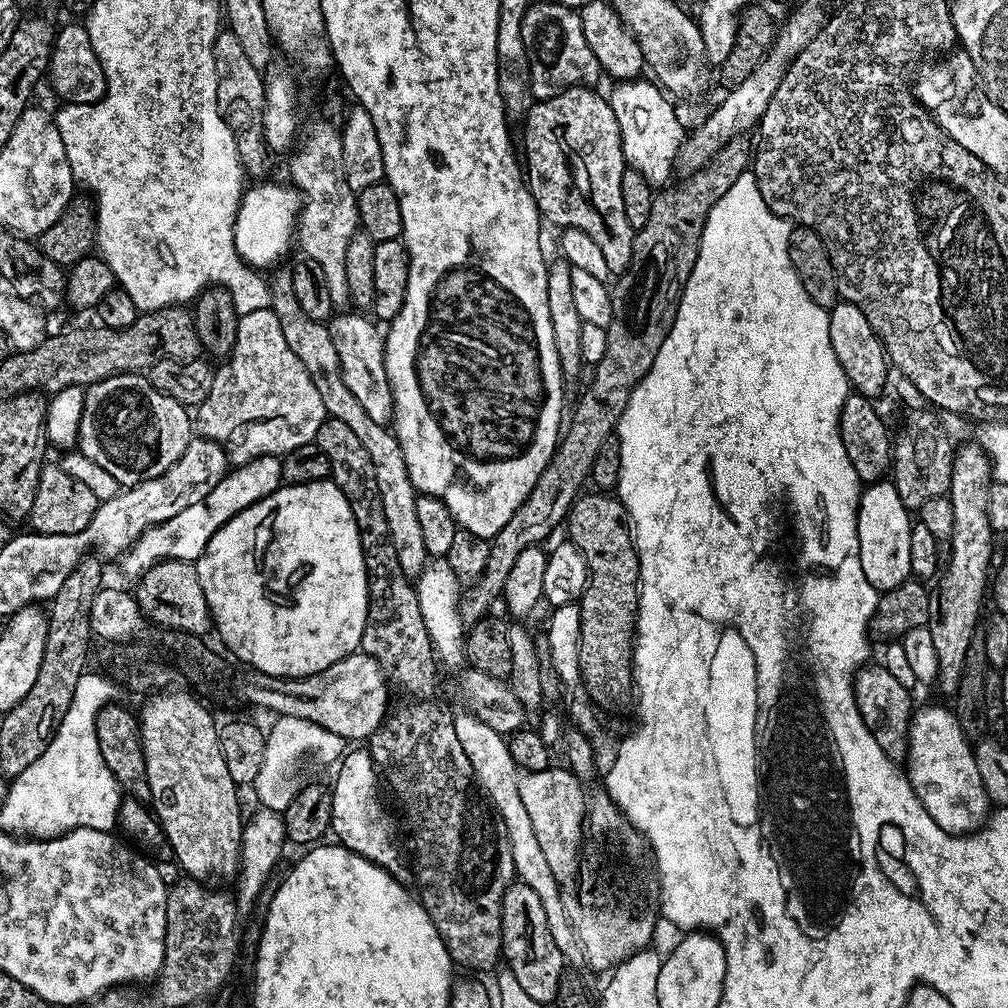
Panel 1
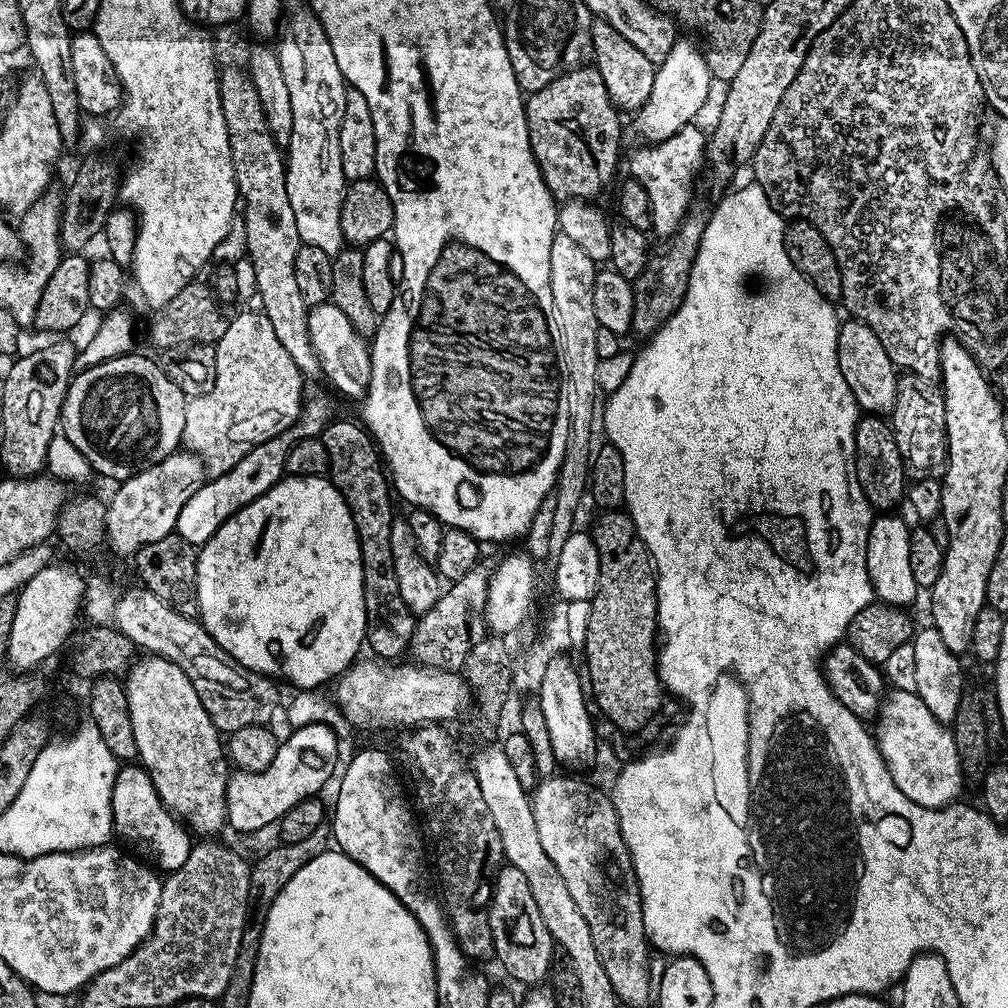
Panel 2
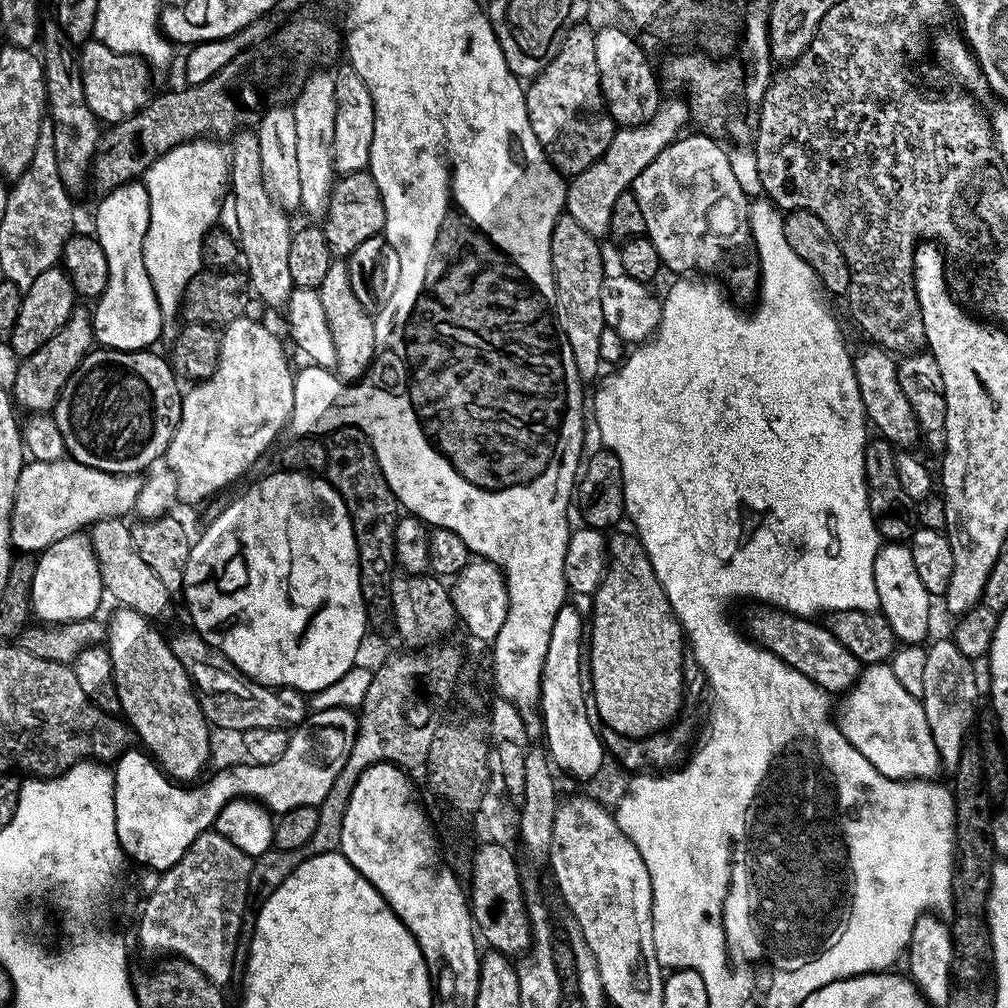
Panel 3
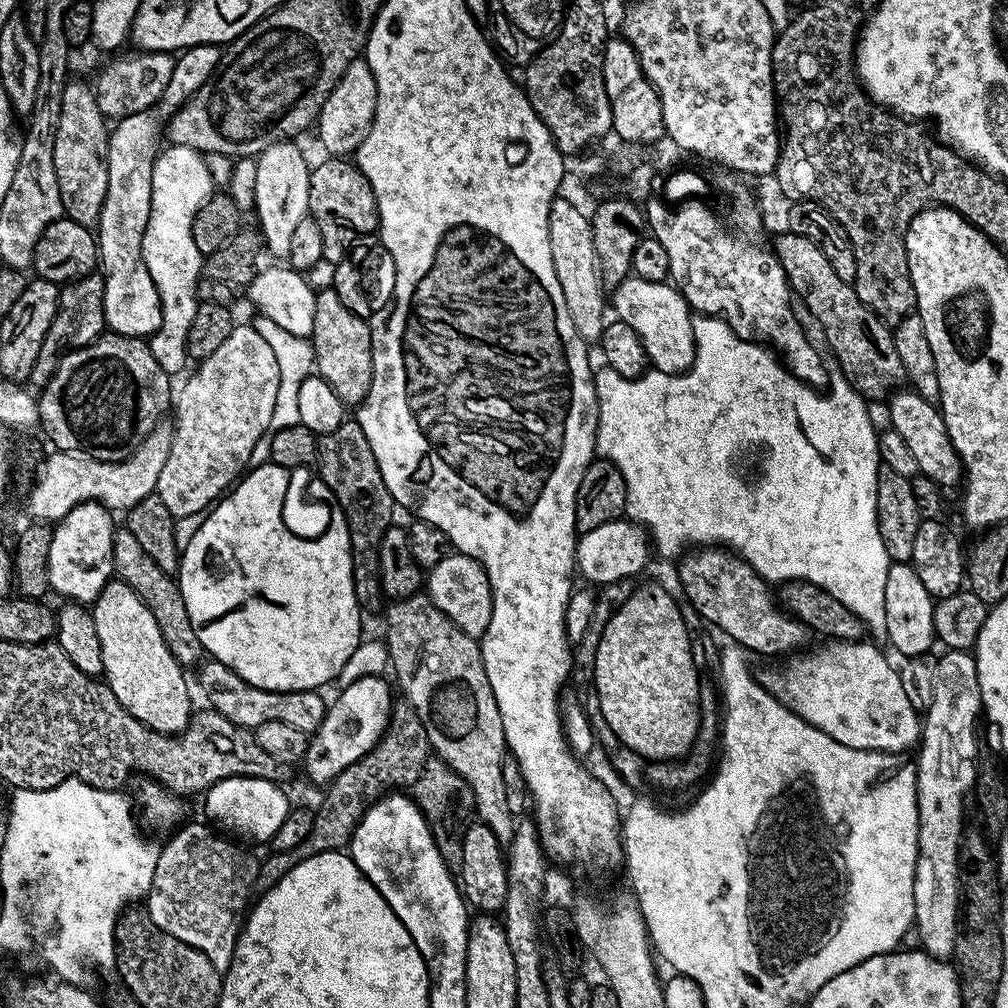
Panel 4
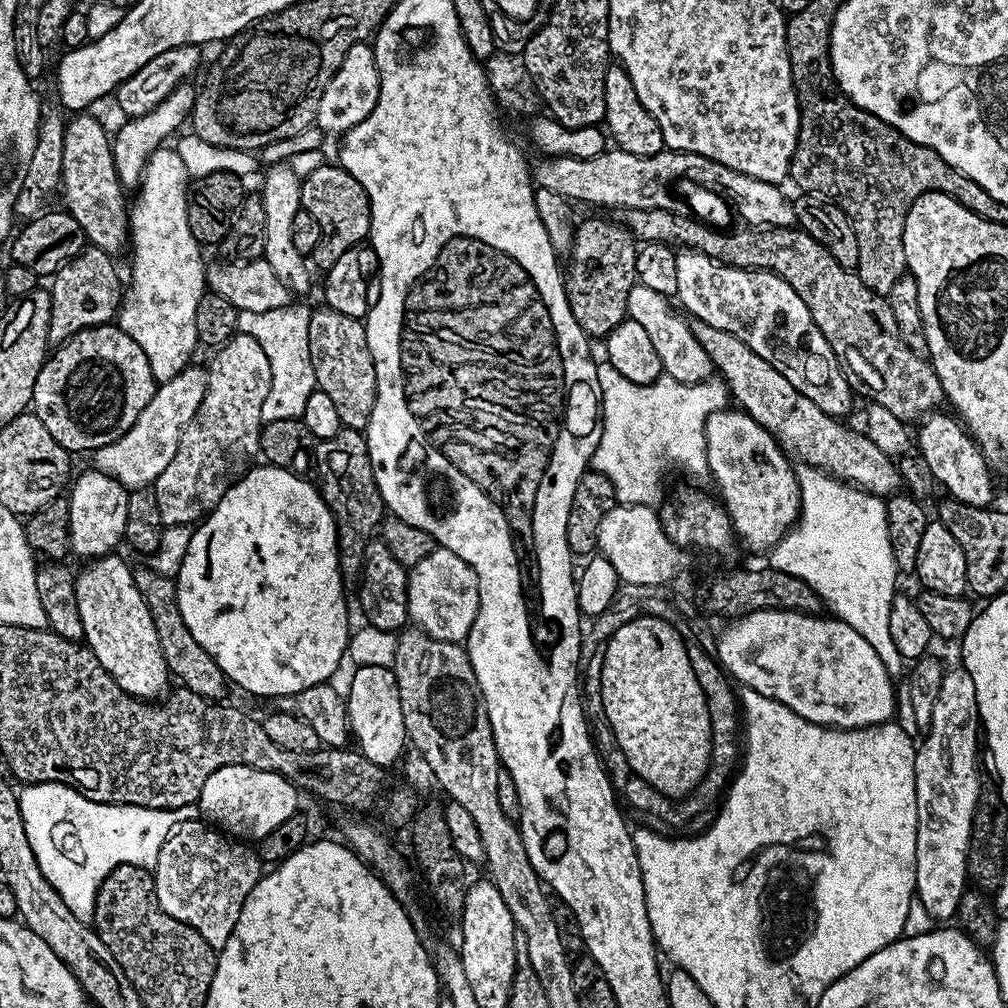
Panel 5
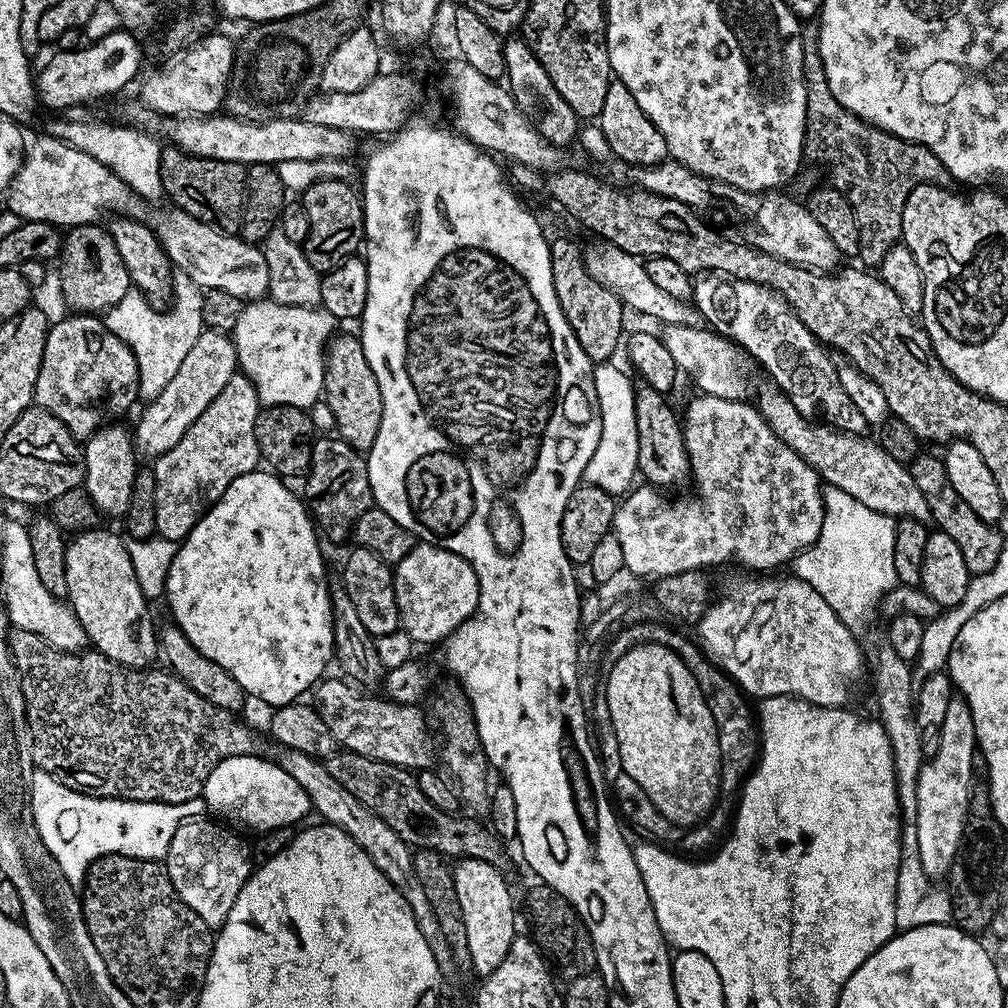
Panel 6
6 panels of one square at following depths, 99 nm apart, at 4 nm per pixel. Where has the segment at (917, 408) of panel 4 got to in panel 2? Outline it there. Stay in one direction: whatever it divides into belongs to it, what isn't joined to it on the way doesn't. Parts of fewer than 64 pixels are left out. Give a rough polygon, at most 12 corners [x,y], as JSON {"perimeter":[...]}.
{"perimeter":[[864,323],[840,325],[838,364],[857,407],[891,415],[898,370]]}

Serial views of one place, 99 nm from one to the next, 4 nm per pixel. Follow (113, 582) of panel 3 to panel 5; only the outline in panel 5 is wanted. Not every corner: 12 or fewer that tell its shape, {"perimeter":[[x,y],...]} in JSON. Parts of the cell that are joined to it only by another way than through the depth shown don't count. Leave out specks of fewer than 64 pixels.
{"perimeter":[[150,566],[132,577],[154,621],[169,675],[203,700],[230,681],[205,659],[178,609],[173,577]]}

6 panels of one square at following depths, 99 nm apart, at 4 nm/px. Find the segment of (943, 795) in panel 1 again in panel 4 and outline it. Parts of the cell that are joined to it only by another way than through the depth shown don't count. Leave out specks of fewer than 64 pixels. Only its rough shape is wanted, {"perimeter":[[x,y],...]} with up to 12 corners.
{"perimeter":[[829,639],[764,687],[842,746],[917,747],[875,643]]}

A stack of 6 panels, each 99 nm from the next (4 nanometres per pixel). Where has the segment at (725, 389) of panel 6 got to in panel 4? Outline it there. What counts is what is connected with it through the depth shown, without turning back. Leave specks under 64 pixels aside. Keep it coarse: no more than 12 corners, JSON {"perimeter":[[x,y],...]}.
{"perimeter":[[629,274],[611,296],[655,371],[692,367],[690,309],[671,283]]}

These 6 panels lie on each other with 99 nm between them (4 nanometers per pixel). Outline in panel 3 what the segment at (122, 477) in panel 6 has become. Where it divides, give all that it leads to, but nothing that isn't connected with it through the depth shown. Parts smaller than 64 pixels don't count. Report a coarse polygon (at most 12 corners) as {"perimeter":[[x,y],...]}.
{"perimeter":[[83,531],[35,557],[31,615],[69,624],[105,599]]}

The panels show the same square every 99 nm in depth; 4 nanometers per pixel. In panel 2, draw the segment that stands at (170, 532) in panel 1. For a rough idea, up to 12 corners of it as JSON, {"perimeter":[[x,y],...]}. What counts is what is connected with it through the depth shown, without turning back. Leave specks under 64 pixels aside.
{"perimeter":[[305,399],[282,434],[205,479],[175,535],[205,544],[282,479],[290,446],[319,436],[326,405]]}

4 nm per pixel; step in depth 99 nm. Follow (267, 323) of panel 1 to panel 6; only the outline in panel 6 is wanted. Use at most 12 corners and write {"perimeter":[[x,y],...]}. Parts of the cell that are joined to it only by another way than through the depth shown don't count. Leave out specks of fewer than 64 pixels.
{"perimeter":[[243,374],[155,457],[156,535],[182,542],[261,463]]}

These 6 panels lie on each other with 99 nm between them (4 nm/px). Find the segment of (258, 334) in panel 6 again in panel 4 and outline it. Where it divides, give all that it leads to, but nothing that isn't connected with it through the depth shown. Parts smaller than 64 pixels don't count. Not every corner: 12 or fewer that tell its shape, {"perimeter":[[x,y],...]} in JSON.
{"perimeter":[[257,315],[253,328],[277,359],[279,386],[270,426],[251,469],[271,461],[274,434],[300,424],[298,392],[315,367],[307,337]]}

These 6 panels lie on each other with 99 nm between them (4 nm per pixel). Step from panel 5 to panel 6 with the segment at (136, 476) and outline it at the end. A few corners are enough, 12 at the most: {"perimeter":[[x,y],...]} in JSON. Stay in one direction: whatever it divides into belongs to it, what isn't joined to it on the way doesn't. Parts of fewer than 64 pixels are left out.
{"perimeter":[[201,332],[134,427],[141,457],[166,454],[237,375],[235,342]]}

